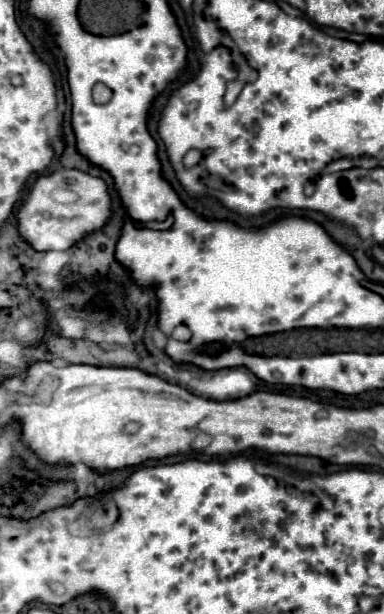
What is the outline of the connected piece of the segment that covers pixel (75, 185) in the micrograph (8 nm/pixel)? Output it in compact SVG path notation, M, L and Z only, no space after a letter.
M59 170L37 178L17 220L21 236L35 250L69 250L87 234L103 230L107 220L111 220L111 194L103 178L89 176L81 170Z

